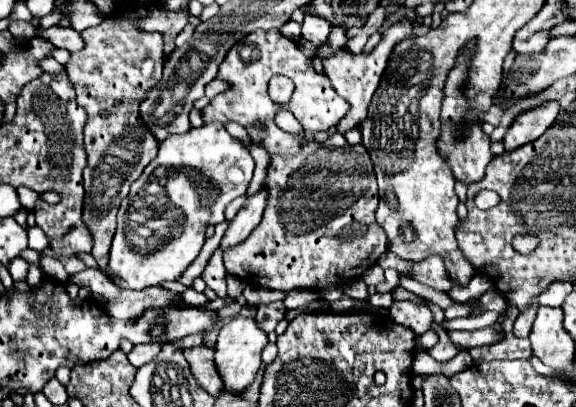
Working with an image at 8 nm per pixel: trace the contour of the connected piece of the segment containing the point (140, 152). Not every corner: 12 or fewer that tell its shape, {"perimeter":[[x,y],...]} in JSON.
{"perimeter":[[84,29],[66,73],[88,113],[84,219],[104,269],[116,213],[158,155],[140,103],[162,35]]}

